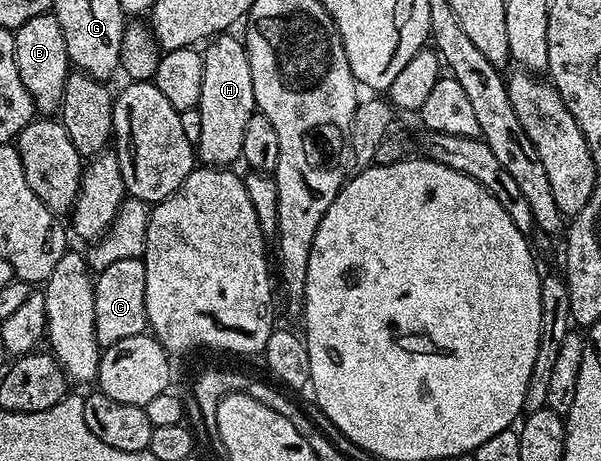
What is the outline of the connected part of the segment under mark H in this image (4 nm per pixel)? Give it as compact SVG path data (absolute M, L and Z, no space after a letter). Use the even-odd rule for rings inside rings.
M234 34L216 35L202 48L203 64L205 65L205 81L201 81L201 97L198 109L201 113L201 137L197 144L197 159L200 164L208 167L230 168L231 163L239 163L243 157L245 145L245 125L249 117L256 114L255 98L253 97L253 73L249 69L249 57L242 38L234 39Z

